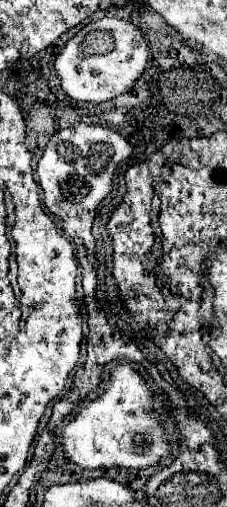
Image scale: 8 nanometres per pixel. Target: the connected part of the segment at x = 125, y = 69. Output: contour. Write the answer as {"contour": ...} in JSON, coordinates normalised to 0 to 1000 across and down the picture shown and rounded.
{"contour":[[[445,36],[366,51],[242,118],[269,174],[348,201],[445,205],[524,185],[577,181],[665,114],[639,67],[533,36]]]}

